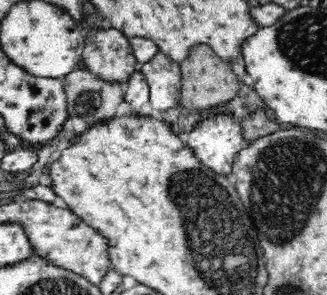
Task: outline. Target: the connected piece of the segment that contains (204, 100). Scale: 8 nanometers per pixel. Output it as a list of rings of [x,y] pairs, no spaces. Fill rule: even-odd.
[[[199,45],[189,58],[179,64],[183,74],[179,104],[188,111],[209,110],[215,106],[223,106],[227,102],[231,102],[241,90],[241,84],[233,72],[232,66],[217,56],[209,46]]]

